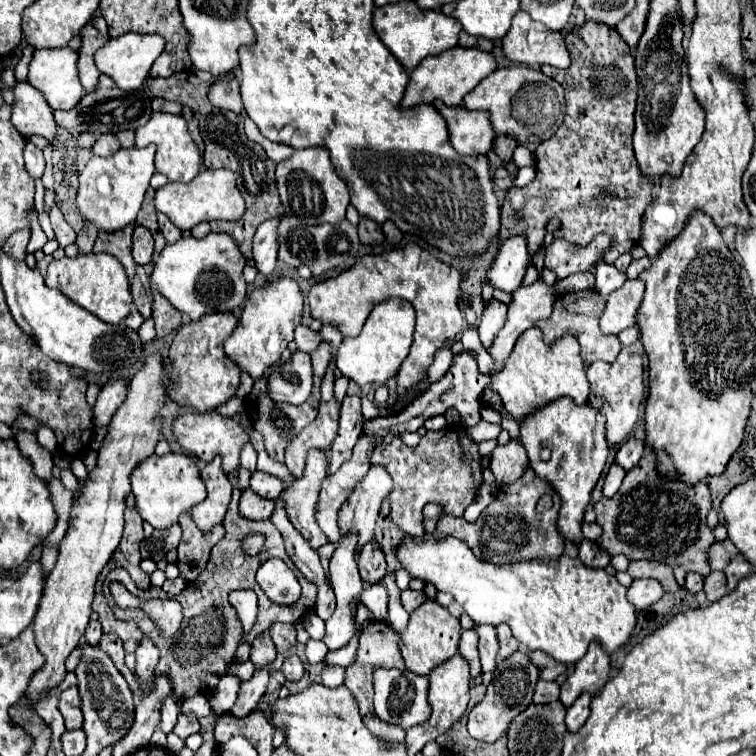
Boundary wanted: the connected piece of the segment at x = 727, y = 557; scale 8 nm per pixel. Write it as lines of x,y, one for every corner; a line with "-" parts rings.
730,540
714,542
710,546
710,566
712,566
712,570
724,570
736,554
738,554
738,548

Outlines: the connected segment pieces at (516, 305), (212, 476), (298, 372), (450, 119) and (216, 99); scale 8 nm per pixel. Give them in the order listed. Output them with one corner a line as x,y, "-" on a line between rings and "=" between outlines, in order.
536,280
530,286
518,288
512,294
512,302
508,306
508,320
504,328
496,334
492,348
488,350
494,358
494,370
504,366
504,360
514,348
516,338
532,328
538,320
546,320
552,314
552,306
556,302
556,288
548,286
544,280
=
214,458
210,464
206,464
200,476
208,490
208,496
200,504
196,504
190,510
190,514
192,514
194,524
202,532
208,534
208,532
212,532
214,526
222,524
222,520
226,516
230,496
232,496
232,484
230,484
228,476
222,472
220,458
=
294,352
292,360
268,378
268,394
276,402
302,404
312,390
312,360
304,352
=
440,100
434,102
434,108
444,116
448,124
450,144
458,154
478,158
492,148
496,134
492,132
488,112
470,112
462,106
448,108
440,104
=
230,80
230,82
218,82
210,88
208,98
212,100
214,106
224,108
224,110
232,110
236,114
240,114
242,108
242,98
240,98
240,82
238,80

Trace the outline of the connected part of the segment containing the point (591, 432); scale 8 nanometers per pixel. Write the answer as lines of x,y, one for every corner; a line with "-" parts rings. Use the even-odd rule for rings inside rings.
558,398
536,408
536,412
528,414
528,418
518,422
518,428
520,428
520,442
528,452
530,468
534,468
540,478
554,484
554,490
562,498
562,508
558,516
560,534
566,540
580,544
582,540
580,526
582,526
584,510
590,502
590,492
594,490
610,452
610,446
604,434
606,430
604,414
600,414
600,410
588,402
578,406
574,404
572,398
-
542,448
552,450
552,456
548,462
542,462
538,458
538,452

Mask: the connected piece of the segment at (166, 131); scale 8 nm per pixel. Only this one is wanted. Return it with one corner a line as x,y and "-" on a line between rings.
154,112
146,126
136,130
136,148
144,148
148,144
156,144
156,170
166,174
172,182
190,182
200,168
200,154
194,140
188,134
186,120
182,116

